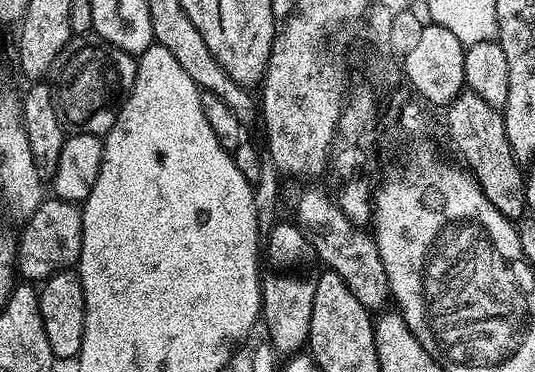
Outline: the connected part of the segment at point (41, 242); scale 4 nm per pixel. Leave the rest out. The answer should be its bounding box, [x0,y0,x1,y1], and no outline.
[16,198,82,282]

